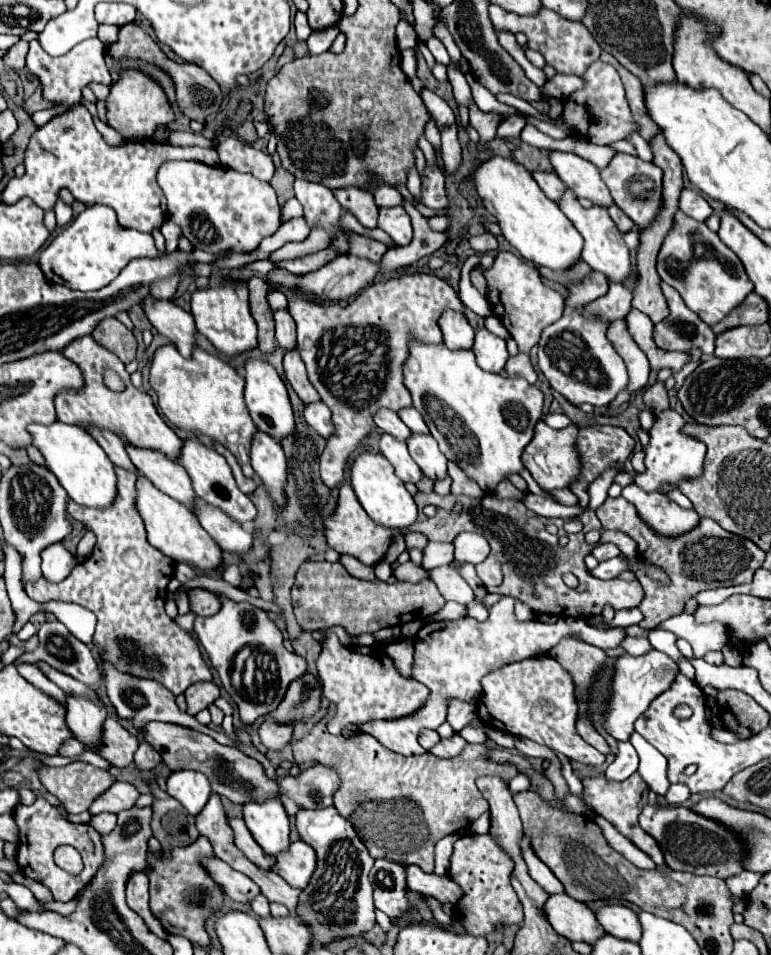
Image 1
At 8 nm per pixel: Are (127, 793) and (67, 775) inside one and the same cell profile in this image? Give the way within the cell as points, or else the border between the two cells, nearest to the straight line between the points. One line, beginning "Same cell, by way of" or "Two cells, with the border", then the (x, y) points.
Two cells, with the border (89, 811), (93, 801), (106, 792), (108, 788), (111, 788), (114, 781)

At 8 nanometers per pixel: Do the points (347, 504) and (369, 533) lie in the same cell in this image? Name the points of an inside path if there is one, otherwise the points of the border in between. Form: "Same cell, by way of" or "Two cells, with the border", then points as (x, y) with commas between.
Same cell, by way of (358, 520)

